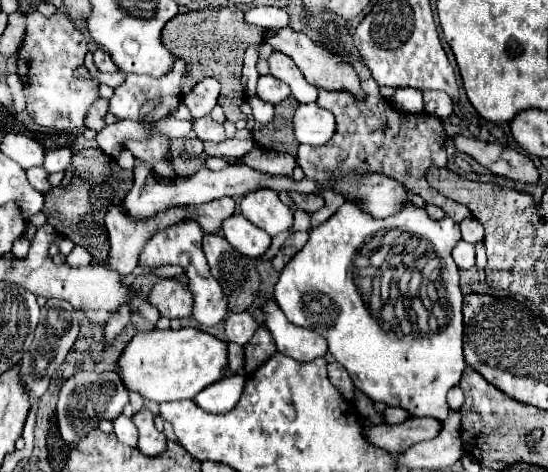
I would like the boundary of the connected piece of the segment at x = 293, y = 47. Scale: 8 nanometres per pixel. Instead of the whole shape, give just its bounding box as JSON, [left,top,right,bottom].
[269,27,365,101]

